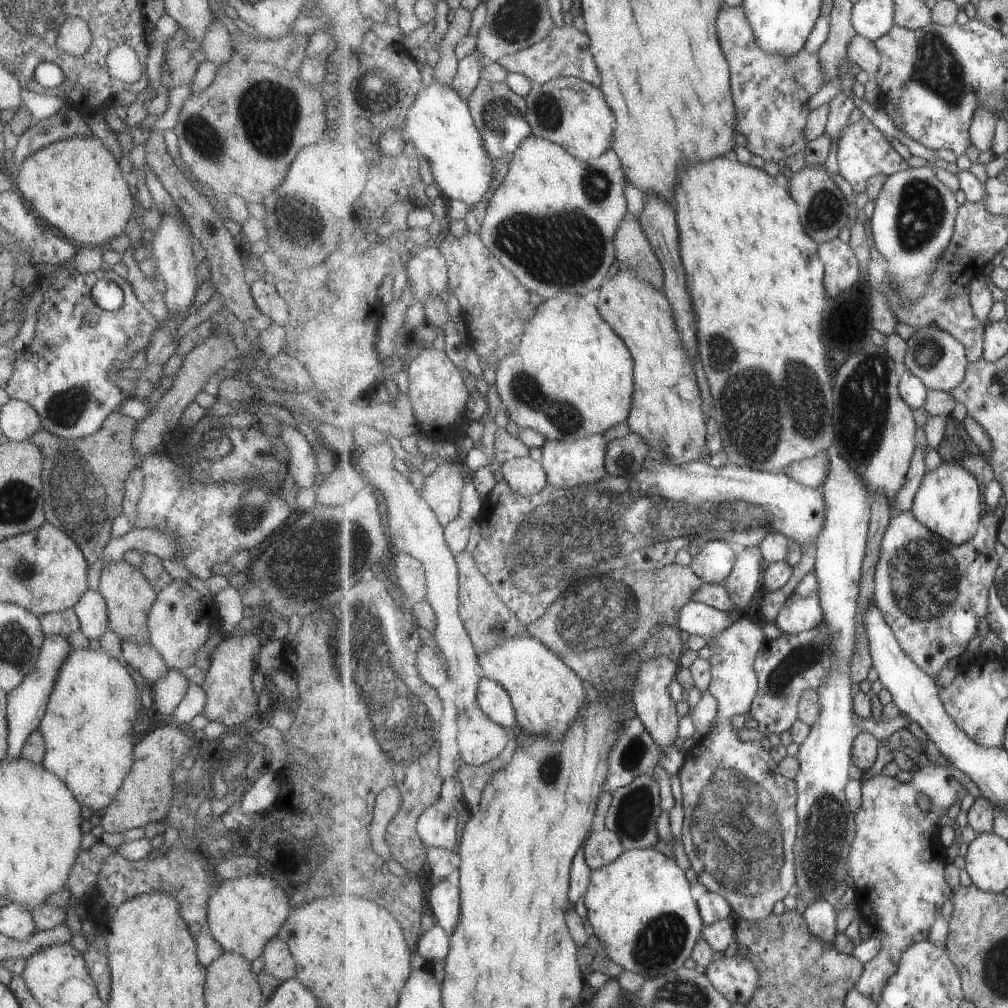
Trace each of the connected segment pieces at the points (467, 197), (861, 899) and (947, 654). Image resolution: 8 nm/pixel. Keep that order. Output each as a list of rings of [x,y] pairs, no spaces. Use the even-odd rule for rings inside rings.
[[[433,79],[422,90],[405,118],[401,136],[403,142],[407,142],[415,148],[418,155],[427,160],[443,196],[451,201],[463,200],[475,205],[483,200],[483,196],[491,188],[496,162],[489,158],[485,144],[481,142],[483,138],[473,119],[469,102],[461,98],[452,84],[439,84]]]
[[[927,762],[923,768],[911,767],[912,780],[907,784],[899,782],[897,778],[888,778],[883,775],[862,784],[862,805],[856,812],[856,842],[853,842],[849,852],[848,875],[858,886],[856,902],[865,922],[874,929],[876,934],[881,934],[883,948],[879,955],[870,962],[865,963],[864,973],[857,982],[855,991],[871,996],[871,1000],[879,1003],[885,984],[893,974],[899,970],[903,954],[919,942],[928,940],[931,930],[939,912],[943,910],[945,902],[952,898],[953,888],[947,882],[945,874],[947,869],[947,848],[941,842],[942,827],[938,824],[939,818],[947,816],[947,810],[968,794],[957,778],[953,778],[951,770]],[[921,796],[929,796],[933,802],[933,810],[923,812],[917,808]]]
[[[907,510],[893,517],[885,532],[875,574],[877,606],[898,635],[903,651],[931,676],[937,676],[951,658],[962,658],[967,653],[969,642],[979,632],[981,620],[988,615],[990,592],[1000,566],[995,544],[1001,524],[1002,519],[985,514],[977,524],[977,534],[969,542],[955,546],[925,528],[912,510]]]

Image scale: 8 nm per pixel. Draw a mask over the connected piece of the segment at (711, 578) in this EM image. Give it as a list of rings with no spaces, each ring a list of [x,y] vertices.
[[[709,540],[699,544],[699,552],[692,556],[691,566],[704,584],[725,584],[732,574],[739,549],[735,544],[721,540]]]

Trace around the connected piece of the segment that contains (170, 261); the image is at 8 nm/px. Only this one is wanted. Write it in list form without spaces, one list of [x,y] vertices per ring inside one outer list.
[[[165,214],[161,215],[159,226],[153,233],[154,237],[151,242],[153,255],[155,256],[155,267],[158,277],[160,277],[166,285],[167,290],[163,294],[163,302],[167,308],[167,316],[188,316],[189,307],[195,298],[195,290],[197,287],[195,279],[196,261],[193,257],[193,241],[191,230],[185,222],[185,218],[181,214]]]

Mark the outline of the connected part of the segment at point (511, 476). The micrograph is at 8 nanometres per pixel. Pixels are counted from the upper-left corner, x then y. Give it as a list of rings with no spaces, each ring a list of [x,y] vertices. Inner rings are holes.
[[[529,455],[523,458],[511,458],[502,464],[504,479],[521,496],[535,496],[548,486],[549,480],[543,464]]]

